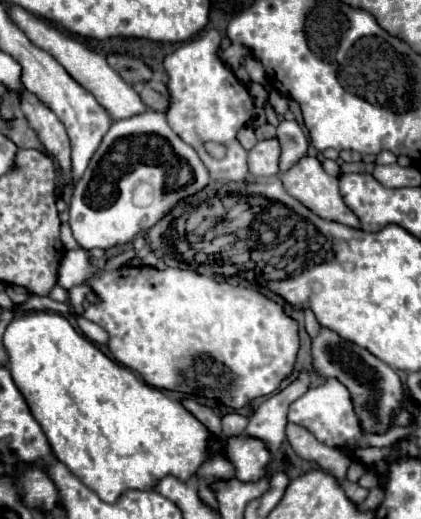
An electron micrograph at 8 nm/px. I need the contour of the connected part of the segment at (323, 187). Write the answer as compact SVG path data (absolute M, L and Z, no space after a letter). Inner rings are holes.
M304 155L294 167L290 167L290 171L284 171L280 175L286 191L296 197L302 205L306 205L308 209L312 209L316 215L324 217L324 219L330 219L330 221L338 221L338 223L344 223L348 227L354 227L358 229L360 227L360 221L358 217L346 207L346 203L342 201L340 197L340 185L338 185L338 177L332 177L324 171L322 163L316 159L316 157L310 157L310 155Z

